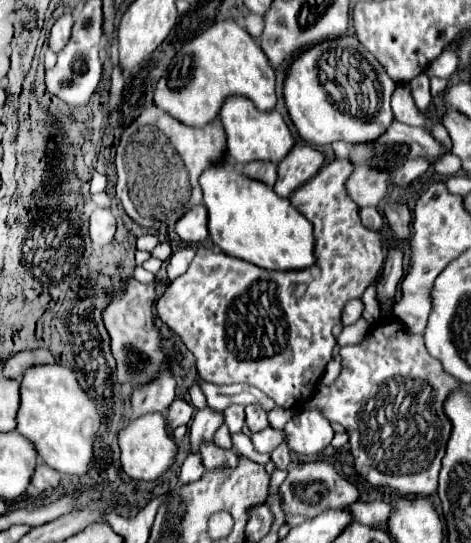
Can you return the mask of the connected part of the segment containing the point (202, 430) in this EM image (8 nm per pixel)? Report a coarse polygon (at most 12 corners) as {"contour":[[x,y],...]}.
{"contour":[[197,410],[189,426],[189,452],[213,440],[223,416]]}

